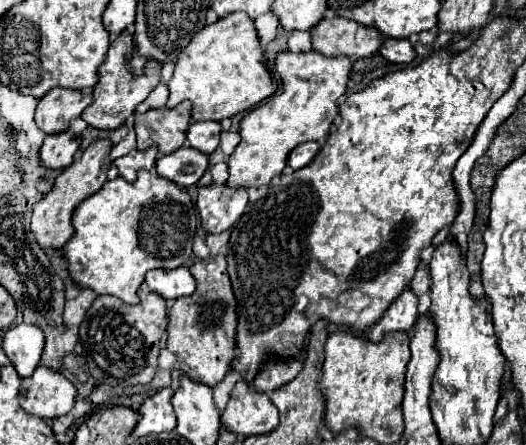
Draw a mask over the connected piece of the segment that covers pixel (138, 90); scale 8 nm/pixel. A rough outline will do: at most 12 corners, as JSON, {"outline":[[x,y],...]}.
{"outline":[[121,32],[99,66],[95,102],[81,118],[99,130],[125,124],[157,86],[153,62],[135,76],[133,34]]}

